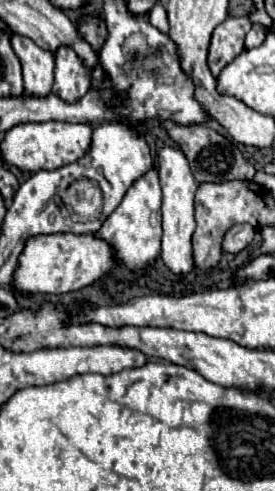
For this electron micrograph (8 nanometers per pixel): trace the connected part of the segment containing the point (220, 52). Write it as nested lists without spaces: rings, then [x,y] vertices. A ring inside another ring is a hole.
[[[227,18],[213,30],[207,52],[207,64],[213,76],[217,76],[217,72],[221,72],[225,64],[229,64],[229,60],[245,50],[243,40],[249,26],[249,18]]]

